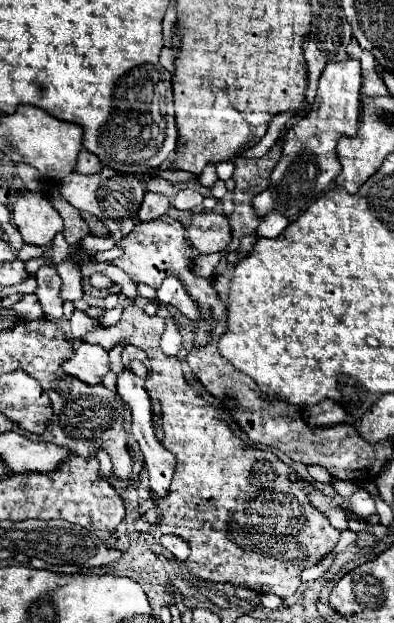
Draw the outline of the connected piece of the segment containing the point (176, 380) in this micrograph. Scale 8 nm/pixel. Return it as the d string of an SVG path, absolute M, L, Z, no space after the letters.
M129 305L123 309L121 321L117 325L97 329L89 337L83 337L83 341L97 343L103 349L111 349L119 341L125 341L147 353L151 371L145 379L145 389L151 397L155 435L165 449L175 453L177 459L177 469L169 493L165 497L159 497L149 489L151 499L155 499L157 507L161 509L159 521L161 531L179 535L189 543L191 555L187 559L187 565L191 565L197 571L197 575L221 583L245 585L257 593L275 593L287 599L301 585L303 569L313 567L323 555L333 551L341 537L341 531L331 527L327 515L313 507L311 501L307 499L309 491L319 491L315 483L309 483L305 479L291 481L289 479L289 475L293 473L291 465L283 463L271 451L255 449L243 443L237 435L233 435L227 423L217 417L215 409L189 387L189 383L183 377L179 359L167 357L159 347L163 331L165 321L161 317L157 315L149 317L141 307Z

